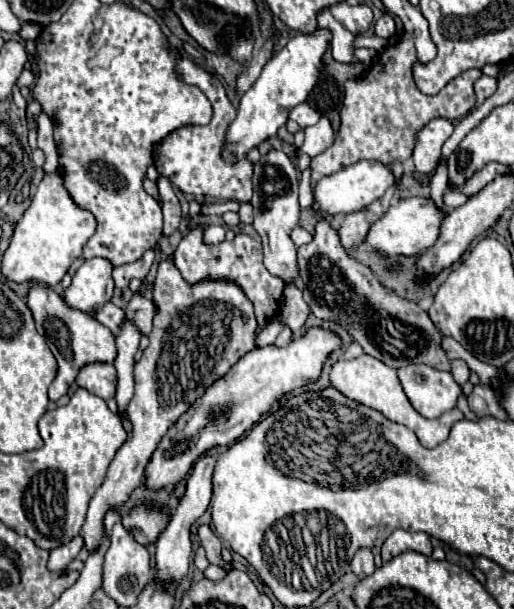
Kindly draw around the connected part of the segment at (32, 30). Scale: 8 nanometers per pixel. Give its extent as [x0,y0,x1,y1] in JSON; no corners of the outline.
[18,21,41,40]

